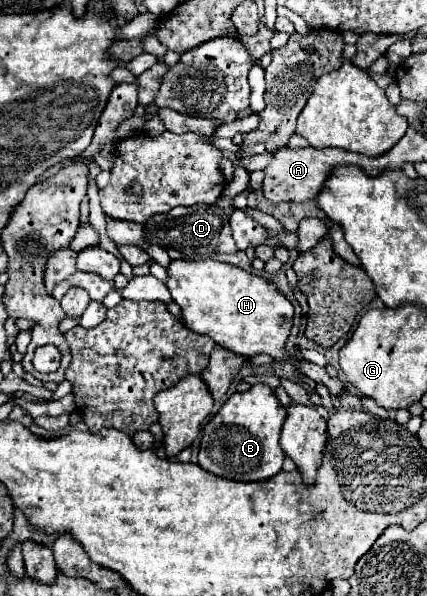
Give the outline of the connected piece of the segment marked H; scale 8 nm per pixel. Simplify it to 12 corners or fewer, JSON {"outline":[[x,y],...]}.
{"outline":[[208,258],[172,260],[192,332],[286,360],[294,308],[272,282]]}

